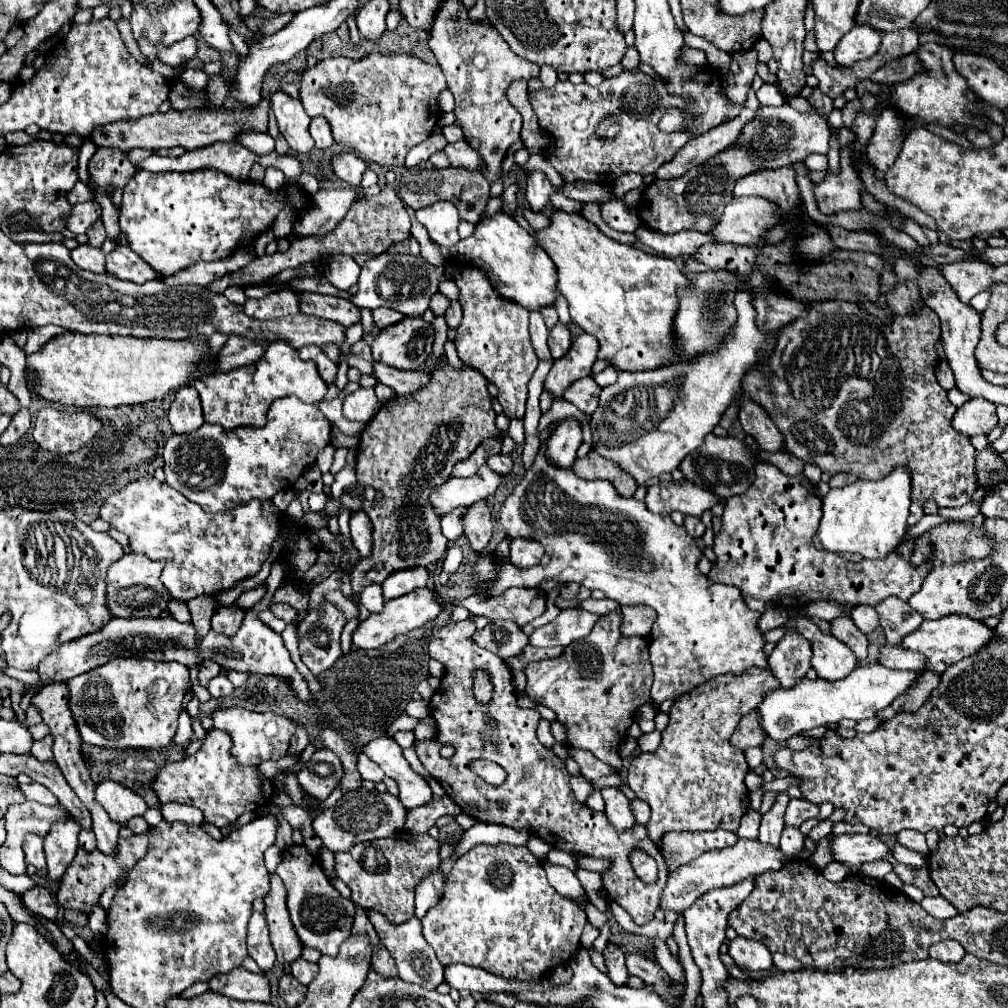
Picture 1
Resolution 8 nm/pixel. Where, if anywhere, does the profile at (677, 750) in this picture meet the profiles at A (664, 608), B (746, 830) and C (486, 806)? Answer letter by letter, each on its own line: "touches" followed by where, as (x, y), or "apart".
A: touches (718, 676)
B: touches (740, 819)
C: touches (648, 836)

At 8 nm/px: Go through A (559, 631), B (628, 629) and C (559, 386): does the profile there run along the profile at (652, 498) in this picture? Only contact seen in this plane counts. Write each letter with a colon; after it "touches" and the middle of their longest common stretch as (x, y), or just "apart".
A: apart
B: apart
C: apart

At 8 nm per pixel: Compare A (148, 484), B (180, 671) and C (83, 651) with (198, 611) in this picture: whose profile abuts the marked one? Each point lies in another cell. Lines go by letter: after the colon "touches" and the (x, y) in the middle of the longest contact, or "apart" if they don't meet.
A: touches (200, 595)
B: apart
C: touches (197, 633)

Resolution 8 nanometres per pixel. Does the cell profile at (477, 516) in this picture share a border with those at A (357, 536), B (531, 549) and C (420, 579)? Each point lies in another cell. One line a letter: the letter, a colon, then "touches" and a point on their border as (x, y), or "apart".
A: apart
B: apart
C: apart

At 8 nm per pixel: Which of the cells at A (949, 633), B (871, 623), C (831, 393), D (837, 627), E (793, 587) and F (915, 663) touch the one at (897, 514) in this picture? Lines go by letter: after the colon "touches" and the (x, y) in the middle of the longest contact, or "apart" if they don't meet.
A: apart
B: apart
C: touches (890, 472)
D: apart
E: touches (888, 554)
F: apart

